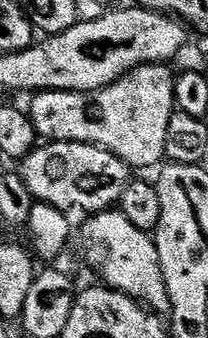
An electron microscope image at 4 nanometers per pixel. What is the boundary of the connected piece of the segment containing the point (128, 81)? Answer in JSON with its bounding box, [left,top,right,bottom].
[32,64,175,170]

